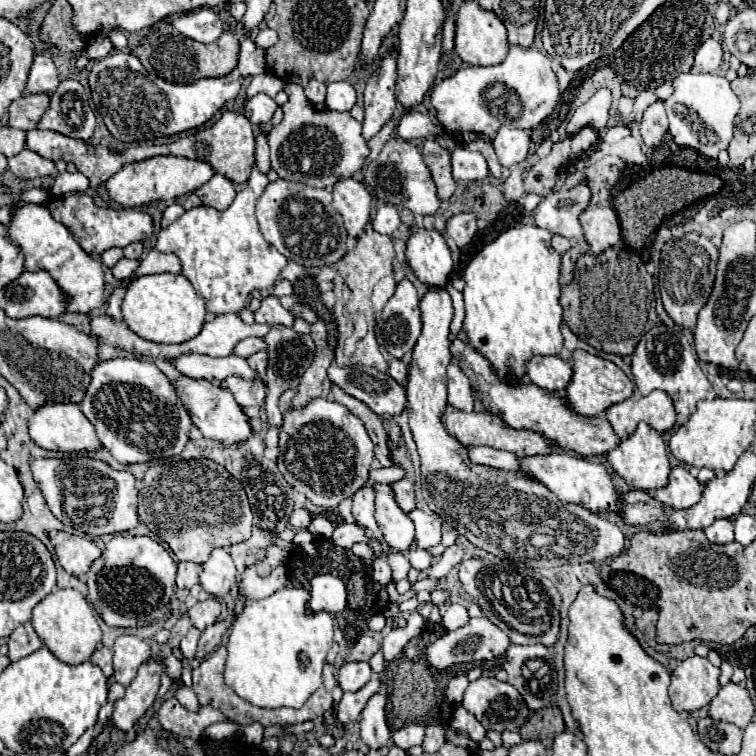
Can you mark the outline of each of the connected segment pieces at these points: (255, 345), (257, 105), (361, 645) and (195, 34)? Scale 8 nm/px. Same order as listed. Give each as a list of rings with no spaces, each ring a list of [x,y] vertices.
[[[246,338],[246,340],[242,340],[242,342],[236,344],[234,354],[240,356],[240,358],[248,358],[248,356],[252,356],[254,352],[264,350],[264,348],[266,348],[266,344],[264,344],[262,338]]]
[[[256,94],[254,98],[250,98],[246,102],[246,110],[244,110],[244,116],[252,122],[252,124],[266,124],[272,120],[274,112],[276,112],[278,104],[266,96],[266,94]]]
[[[362,634],[362,636],[354,642],[354,646],[350,648],[348,660],[350,660],[350,662],[354,662],[354,660],[366,660],[366,662],[368,662],[368,660],[378,652],[378,648],[380,648],[380,644],[378,644],[372,636]]]
[[[198,8],[198,10],[186,12],[182,16],[176,16],[172,20],[172,24],[182,36],[188,36],[188,38],[204,42],[204,44],[214,42],[224,32],[218,14],[210,8]]]

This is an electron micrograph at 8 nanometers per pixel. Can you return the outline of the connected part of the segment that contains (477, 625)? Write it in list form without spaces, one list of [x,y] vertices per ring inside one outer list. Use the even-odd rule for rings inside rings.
[[[470,618],[468,624],[454,632],[446,632],[440,638],[436,638],[432,644],[426,646],[426,662],[432,666],[436,672],[444,672],[446,668],[462,662],[484,662],[484,660],[494,660],[506,652],[510,646],[510,638],[494,626],[488,618]]]

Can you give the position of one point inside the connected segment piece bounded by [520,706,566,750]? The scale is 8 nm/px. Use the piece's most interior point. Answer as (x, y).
(543, 725)

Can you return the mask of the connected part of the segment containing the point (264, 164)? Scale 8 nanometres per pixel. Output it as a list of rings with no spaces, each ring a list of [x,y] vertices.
[[[254,126],[256,134],[256,166],[262,174],[270,170],[270,158],[268,158],[268,136],[264,134],[262,126]]]

